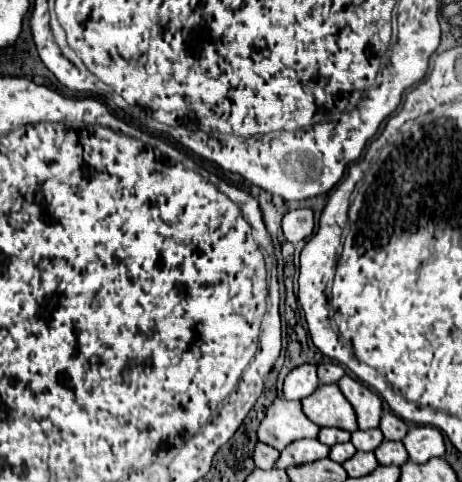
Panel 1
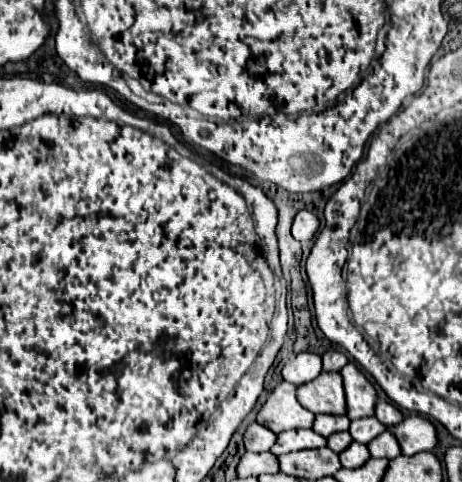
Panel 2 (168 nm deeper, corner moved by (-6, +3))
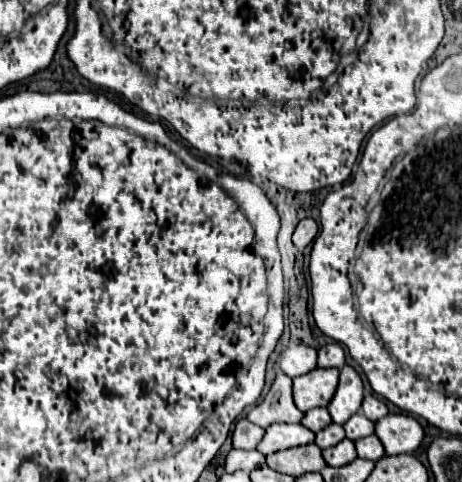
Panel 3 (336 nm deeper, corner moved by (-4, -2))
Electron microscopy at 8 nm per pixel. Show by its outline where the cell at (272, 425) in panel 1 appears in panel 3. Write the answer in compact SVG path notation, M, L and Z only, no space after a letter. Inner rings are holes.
M278 374L264 400L246 414L250 422L262 428L268 428L274 422L300 422L302 416L304 414L292 400L292 380L286 374Z

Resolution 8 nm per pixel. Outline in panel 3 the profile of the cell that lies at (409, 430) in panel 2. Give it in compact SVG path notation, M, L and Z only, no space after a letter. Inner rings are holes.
M388 414L376 420L374 434L380 438L384 452L390 456L414 452L424 438L422 426L408 414Z

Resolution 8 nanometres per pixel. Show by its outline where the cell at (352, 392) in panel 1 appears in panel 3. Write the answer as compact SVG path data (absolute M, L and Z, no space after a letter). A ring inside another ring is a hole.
M344 366L340 370L340 384L326 410L330 412L332 422L344 424L352 414L356 414L364 400L364 386L358 372L352 366Z

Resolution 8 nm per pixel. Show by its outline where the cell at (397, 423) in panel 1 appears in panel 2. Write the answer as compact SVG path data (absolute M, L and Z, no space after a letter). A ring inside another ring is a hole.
M378 401L376 411L378 411L378 421L380 421L382 425L386 425L388 429L392 429L392 427L396 427L396 425L400 425L400 423L404 421L404 415L402 415L400 409L394 407L392 403Z

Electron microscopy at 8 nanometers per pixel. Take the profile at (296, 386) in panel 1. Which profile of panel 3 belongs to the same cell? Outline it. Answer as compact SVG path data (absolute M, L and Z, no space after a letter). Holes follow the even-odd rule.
M290 344L280 354L278 364L284 374L288 374L290 378L296 378L316 368L316 350L306 344Z

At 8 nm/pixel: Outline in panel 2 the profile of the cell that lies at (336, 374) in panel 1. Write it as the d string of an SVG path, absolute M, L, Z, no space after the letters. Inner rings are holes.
M326 351L322 355L322 363L324 363L324 371L330 373L330 371L340 371L348 363L348 359L340 351Z

